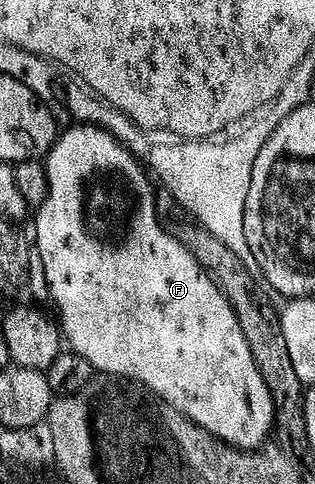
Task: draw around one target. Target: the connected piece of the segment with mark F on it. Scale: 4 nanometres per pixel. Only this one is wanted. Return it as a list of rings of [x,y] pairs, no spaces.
[[[76,124],[73,127],[73,130],[68,130],[65,134],[63,131],[57,137],[52,151],[46,155],[48,198],[35,211],[36,238],[34,234],[34,250],[38,255],[39,265],[40,262],[44,265],[42,273],[47,289],[52,289],[52,298],[60,309],[58,321],[67,345],[75,353],[86,356],[86,360],[90,360],[90,364],[101,375],[127,378],[143,384],[163,402],[169,402],[171,406],[178,408],[178,412],[182,412],[194,424],[206,428],[206,432],[210,432],[221,442],[237,446],[239,450],[261,449],[273,437],[276,409],[270,396],[270,388],[266,388],[266,380],[262,380],[262,372],[258,372],[258,364],[254,364],[250,344],[242,332],[242,324],[238,324],[238,316],[228,303],[227,296],[220,289],[217,279],[201,268],[187,246],[177,240],[175,233],[171,229],[164,230],[163,224],[160,223],[160,214],[156,211],[157,187],[149,171],[142,165],[141,159],[124,145],[121,139],[116,138],[109,130],[103,130],[101,126]]]

